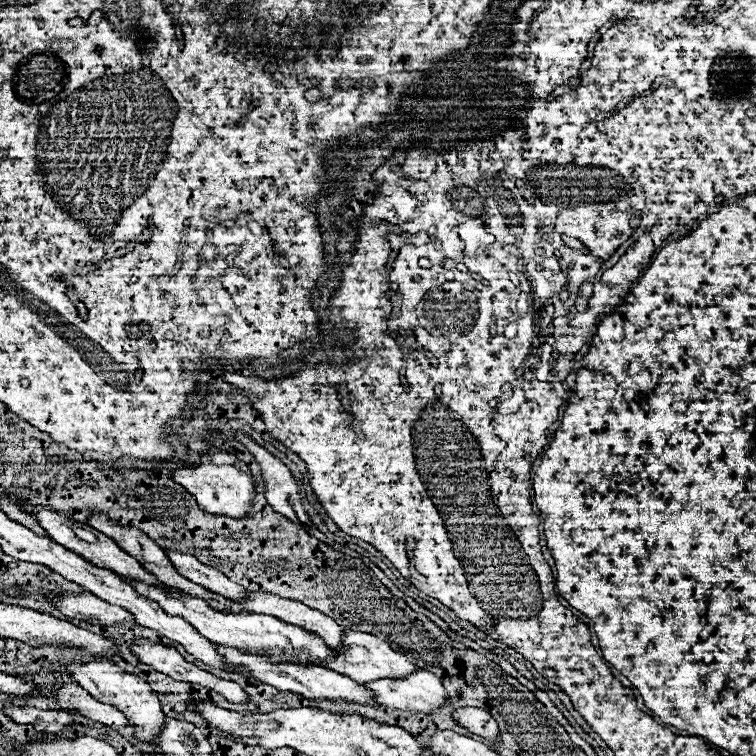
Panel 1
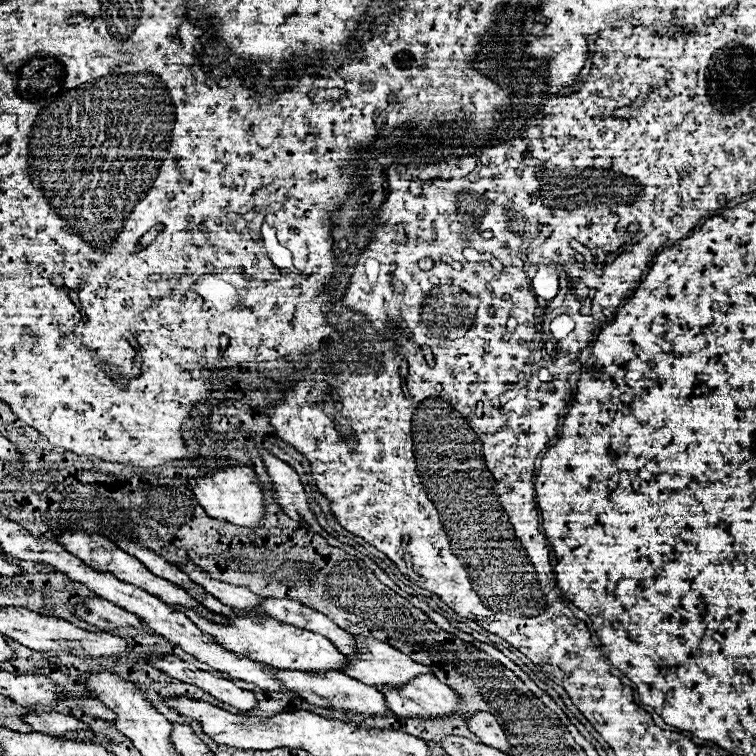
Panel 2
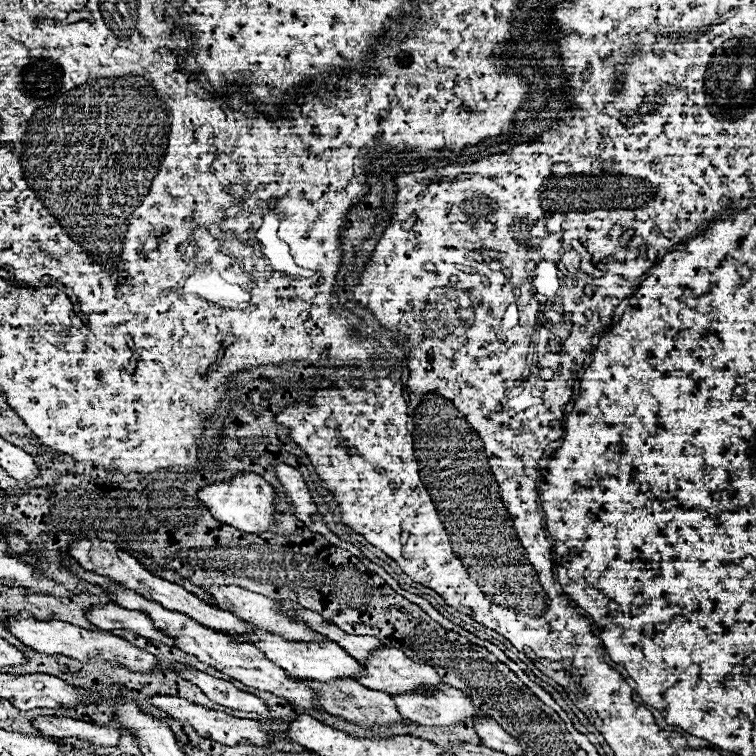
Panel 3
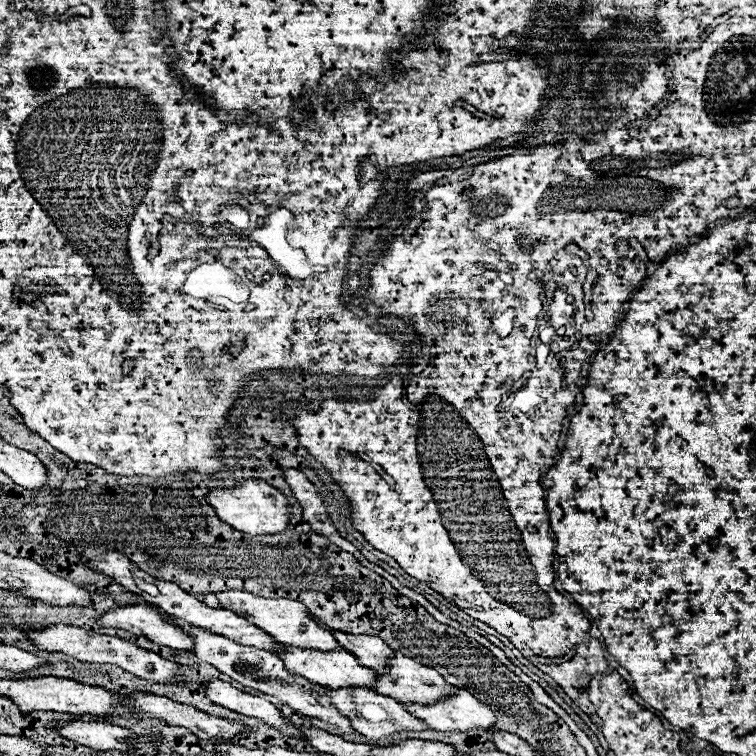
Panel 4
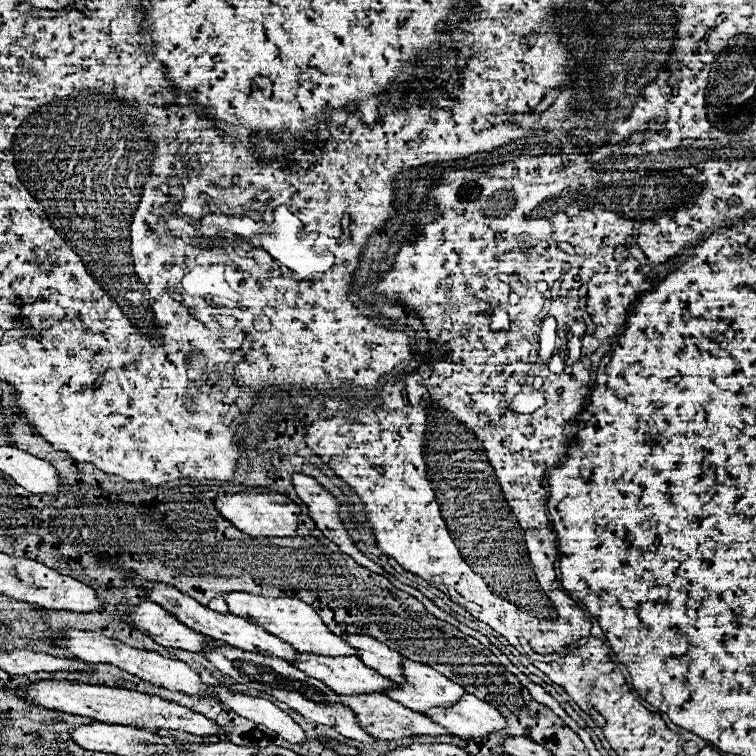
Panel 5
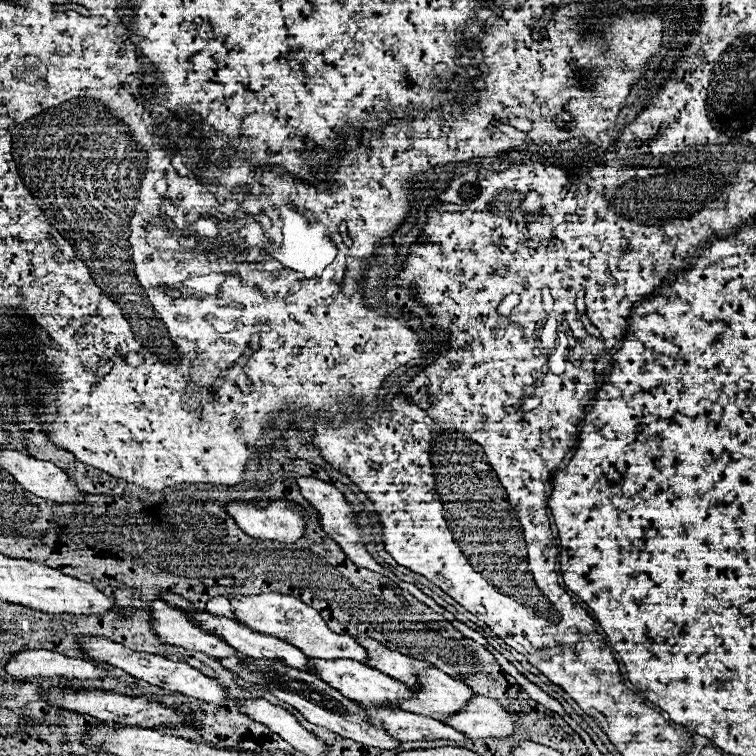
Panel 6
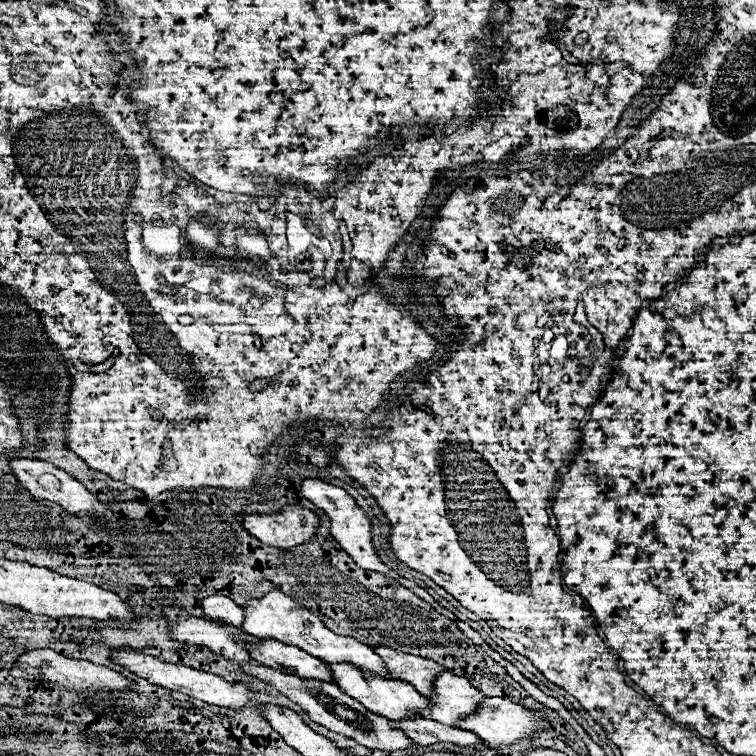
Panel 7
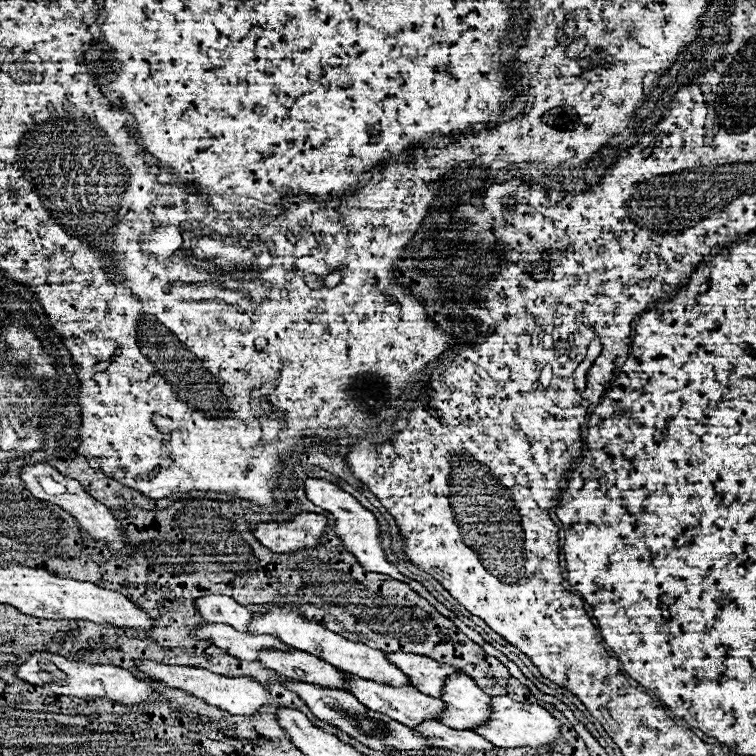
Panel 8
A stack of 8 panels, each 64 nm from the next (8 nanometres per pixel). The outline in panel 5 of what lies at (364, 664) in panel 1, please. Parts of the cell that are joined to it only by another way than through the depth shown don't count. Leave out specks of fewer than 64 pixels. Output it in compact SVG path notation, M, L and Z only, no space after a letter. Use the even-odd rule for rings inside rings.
M404 660L404 676L406 682L402 682L396 690L386 690L386 696L414 712L450 708L466 694L460 684L454 684L428 664Z

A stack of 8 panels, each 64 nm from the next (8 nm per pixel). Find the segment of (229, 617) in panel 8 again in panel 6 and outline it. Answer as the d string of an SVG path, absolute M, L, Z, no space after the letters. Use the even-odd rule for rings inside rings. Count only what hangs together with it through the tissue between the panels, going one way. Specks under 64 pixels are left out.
M214 596L206 602L206 612L212 614L212 616L226 616L226 618L234 618L236 620L236 614L234 610L230 608L230 600L224 598L224 596Z

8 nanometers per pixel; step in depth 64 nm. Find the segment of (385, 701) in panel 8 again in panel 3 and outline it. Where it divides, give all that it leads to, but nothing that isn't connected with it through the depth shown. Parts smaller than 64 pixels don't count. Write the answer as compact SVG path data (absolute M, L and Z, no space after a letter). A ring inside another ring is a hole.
M252 630L252 634L248 634L248 638L236 638L232 636L234 640L238 642L250 642L250 644L256 644L260 646L260 650L264 650L264 654L268 654L268 658L272 658L272 662L276 662L280 668L284 668L288 674L292 676L298 676L298 678L304 678L304 680L316 680L316 682L332 682L332 680L344 680L344 678L358 678L364 674L364 668L350 656L346 654L344 650L340 650L340 646L336 642L324 642L324 644L314 644L314 642L284 642L282 638L276 638L276 634L268 634L266 630Z

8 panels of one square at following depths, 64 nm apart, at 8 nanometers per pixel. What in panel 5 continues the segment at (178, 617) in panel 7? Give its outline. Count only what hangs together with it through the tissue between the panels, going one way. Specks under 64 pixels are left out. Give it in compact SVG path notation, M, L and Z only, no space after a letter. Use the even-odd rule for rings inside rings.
M142 602L124 614L126 622L132 622L136 628L152 636L160 646L180 648L188 652L206 652L212 648L212 640L186 624L182 624L174 614L166 612L156 602Z

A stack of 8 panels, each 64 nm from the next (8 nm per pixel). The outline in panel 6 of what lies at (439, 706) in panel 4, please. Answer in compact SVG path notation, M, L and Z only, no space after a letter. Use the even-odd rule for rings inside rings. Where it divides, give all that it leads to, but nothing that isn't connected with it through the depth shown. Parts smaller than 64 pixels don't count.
M478 696L472 698L472 702L468 702L464 710L460 710L460 714L454 714L444 724L452 726L458 732L468 734L472 740L480 738L504 740L514 734L518 720L520 714L504 710L504 706L498 700Z

